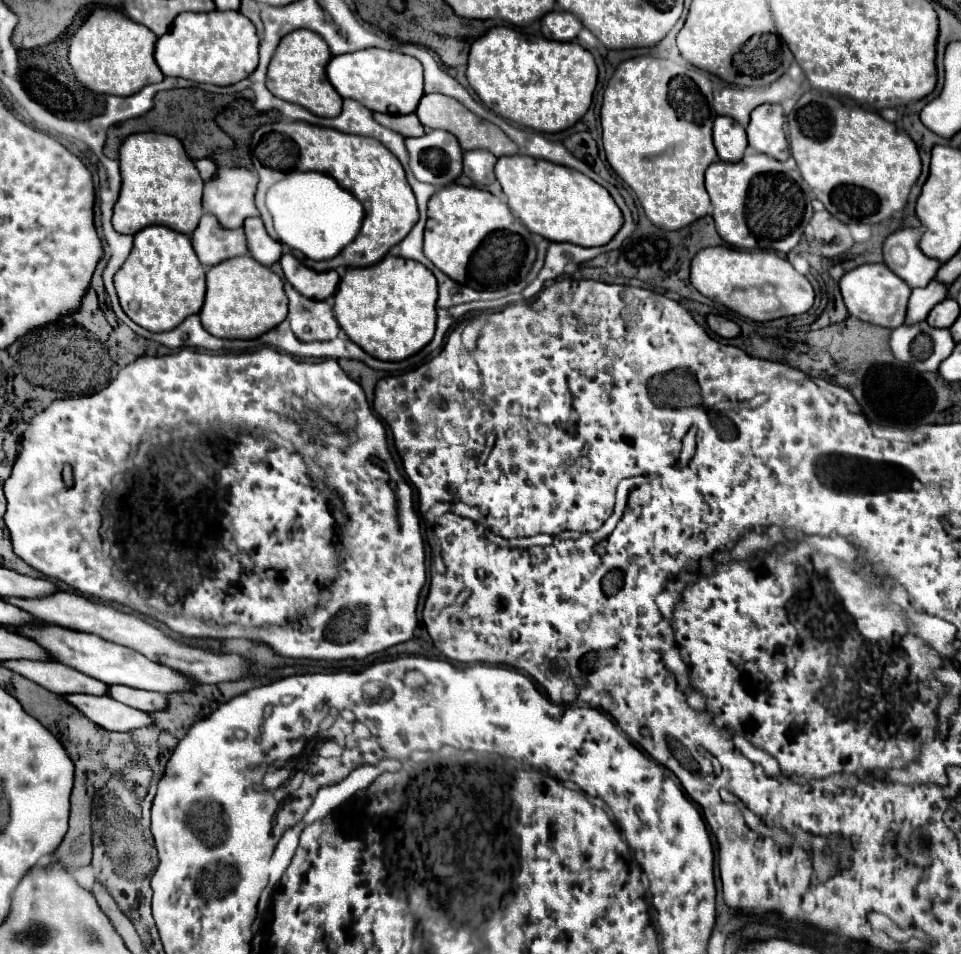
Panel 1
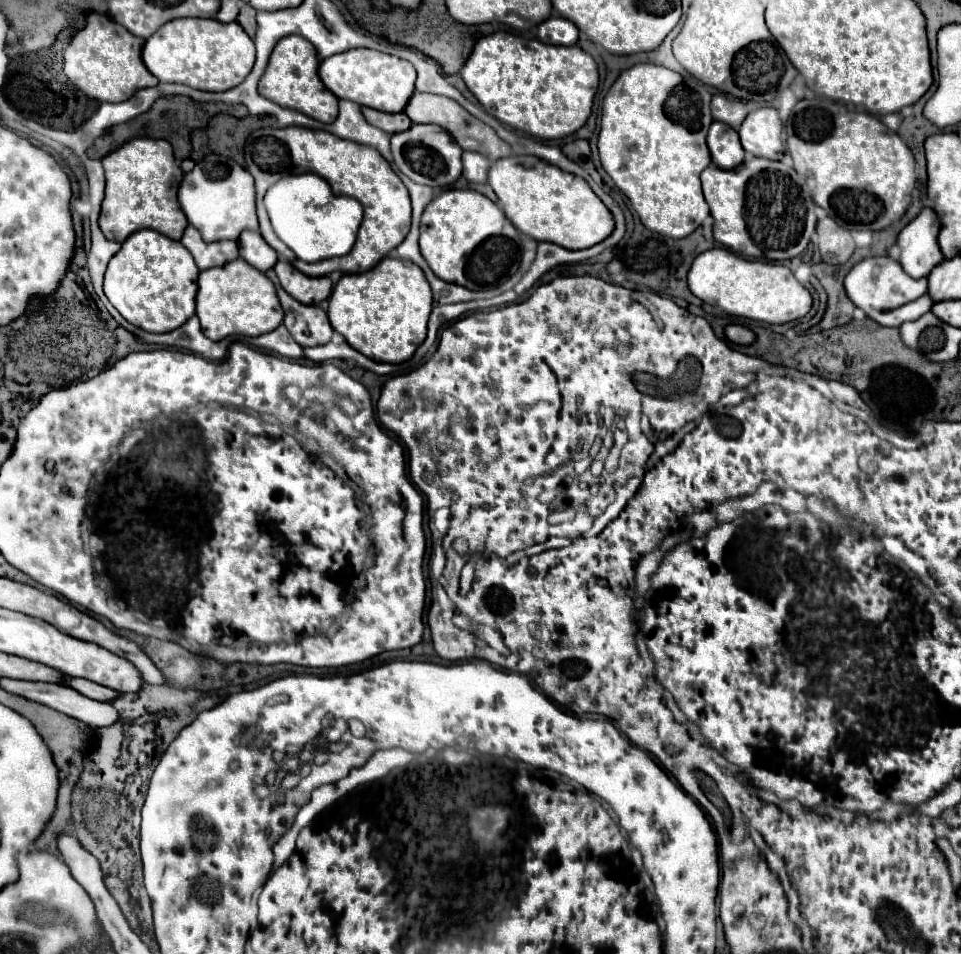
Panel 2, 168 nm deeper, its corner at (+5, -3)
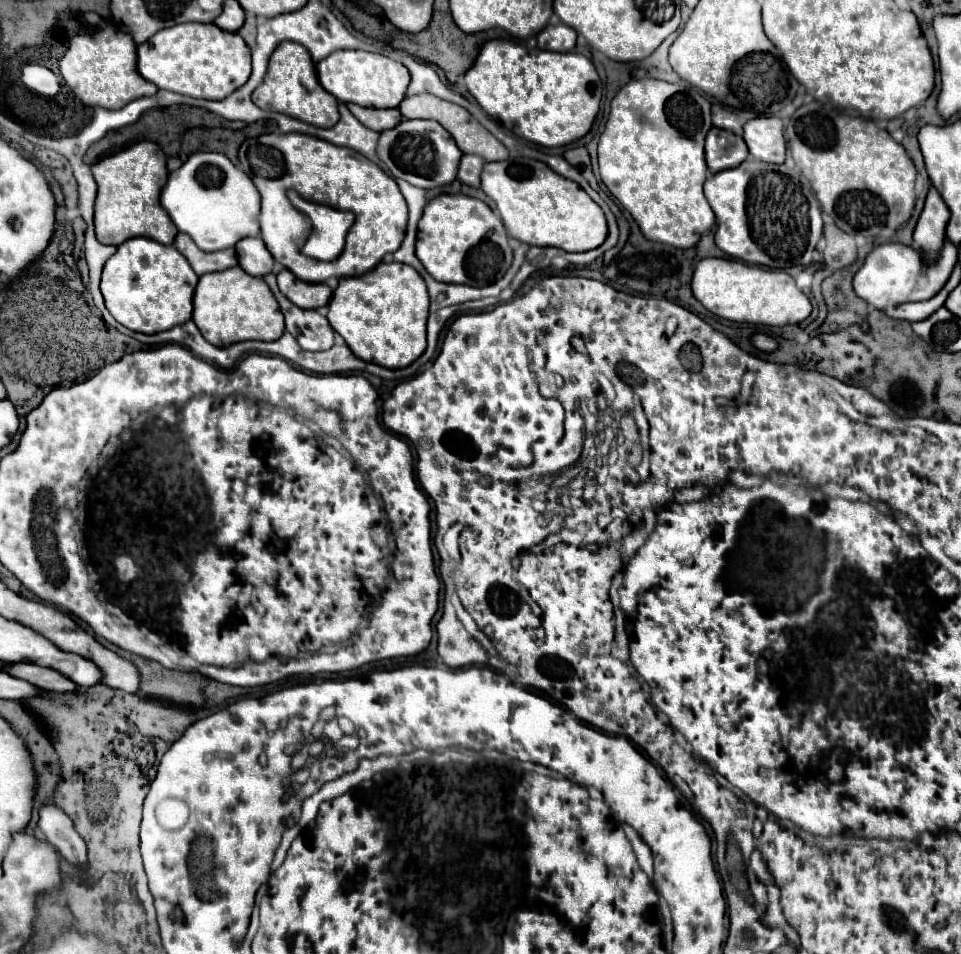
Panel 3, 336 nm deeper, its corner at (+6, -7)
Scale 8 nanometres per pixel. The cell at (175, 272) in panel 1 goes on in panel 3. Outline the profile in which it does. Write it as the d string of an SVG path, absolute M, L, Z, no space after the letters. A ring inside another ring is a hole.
M134 237L118 245L118 251L106 261L100 289L108 311L118 323L138 333L160 333L192 319L192 295L196 283L198 283L198 275L194 273L190 263L186 263L186 257L182 257L176 247L160 245L158 241L148 237Z

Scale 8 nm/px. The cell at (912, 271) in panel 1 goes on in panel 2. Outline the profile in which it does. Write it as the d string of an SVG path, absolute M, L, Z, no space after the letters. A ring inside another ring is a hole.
M925 207L897 237L901 249L899 263L903 269L915 277L927 277L933 267L943 261L943 253L937 243L941 223L931 207Z

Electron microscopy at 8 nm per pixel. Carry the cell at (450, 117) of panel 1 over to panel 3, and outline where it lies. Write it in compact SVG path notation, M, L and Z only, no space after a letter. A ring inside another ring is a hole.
M422 93L422 95L406 97L400 103L400 113L402 113L404 119L434 119L434 121L442 123L442 127L446 127L446 131L450 131L450 135L454 137L454 141L458 143L462 153L466 153L466 151L490 151L490 161L508 159L508 149L494 135L490 135L464 107L452 105L450 101L444 101L444 99L438 99L434 95Z

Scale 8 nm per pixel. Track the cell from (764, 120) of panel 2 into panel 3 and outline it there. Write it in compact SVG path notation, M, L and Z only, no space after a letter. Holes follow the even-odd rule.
M756 117L744 125L744 141L750 155L766 163L784 163L786 139L784 125L778 117Z

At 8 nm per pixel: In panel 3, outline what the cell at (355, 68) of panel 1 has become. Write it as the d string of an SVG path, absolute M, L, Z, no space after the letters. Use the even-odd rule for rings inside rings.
M334 51L332 55L316 63L316 71L320 85L328 93L332 93L342 103L356 103L360 107L398 107L406 97L406 89L410 85L410 73L402 63L368 51Z

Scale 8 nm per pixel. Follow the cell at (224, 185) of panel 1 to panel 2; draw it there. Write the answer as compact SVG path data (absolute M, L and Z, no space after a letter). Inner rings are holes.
M211 153L197 161L193 171L183 173L183 179L177 187L177 201L189 225L193 225L207 243L221 239L237 239L245 229L259 229L255 213L253 177L247 169L239 167L229 157Z

